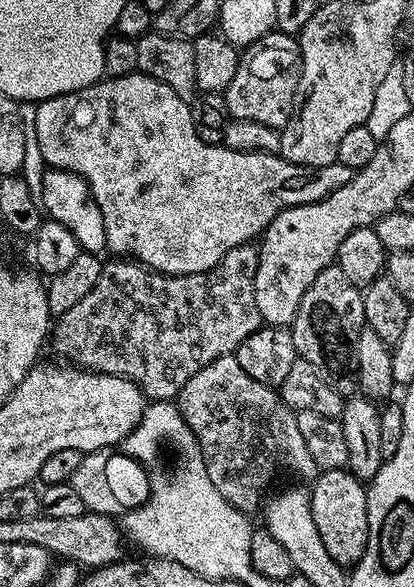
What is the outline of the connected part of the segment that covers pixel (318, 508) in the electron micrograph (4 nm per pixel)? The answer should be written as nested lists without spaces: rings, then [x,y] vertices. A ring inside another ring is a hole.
[[[349,468],[328,469],[313,478],[314,489],[309,490],[312,507],[312,523],[320,531],[328,555],[337,565],[353,567],[364,555],[368,543],[368,507],[366,506],[367,486],[359,481]]]

